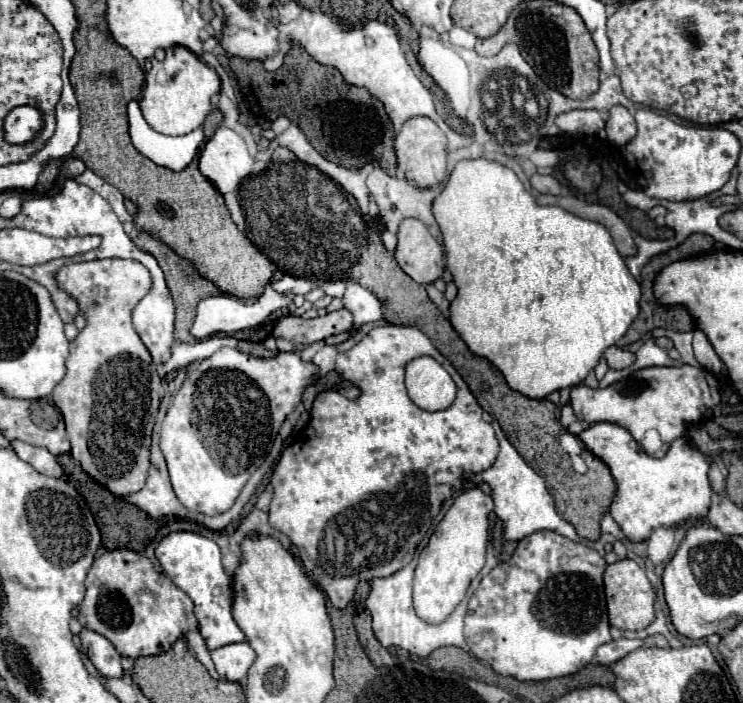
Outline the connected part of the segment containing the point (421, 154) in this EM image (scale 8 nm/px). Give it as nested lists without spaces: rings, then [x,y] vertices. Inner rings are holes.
[[[413,116],[403,124],[401,132],[395,136],[395,154],[399,170],[405,172],[405,178],[411,184],[417,184],[419,188],[429,188],[445,180],[445,142],[445,134],[427,116]]]

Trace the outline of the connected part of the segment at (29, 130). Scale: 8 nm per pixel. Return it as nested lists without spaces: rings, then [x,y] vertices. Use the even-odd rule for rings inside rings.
[[[15,106],[9,110],[9,114],[5,116],[3,120],[3,136],[5,138],[25,138],[25,144],[27,142],[33,142],[35,136],[43,130],[45,122],[43,122],[43,112],[35,106]]]

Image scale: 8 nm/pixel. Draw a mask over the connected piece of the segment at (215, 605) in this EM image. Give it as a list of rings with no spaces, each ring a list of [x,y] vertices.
[[[173,532],[159,542],[155,552],[165,576],[169,576],[173,584],[179,586],[193,600],[195,616],[199,620],[199,632],[205,638],[207,650],[215,650],[233,642],[243,642],[245,634],[231,616],[231,578],[225,574],[221,566],[219,546],[213,540],[199,534]]]

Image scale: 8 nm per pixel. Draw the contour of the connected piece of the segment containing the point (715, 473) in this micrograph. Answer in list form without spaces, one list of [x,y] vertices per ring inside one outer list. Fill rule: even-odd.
[[[711,462],[711,468],[709,468],[709,478],[711,478],[711,484],[713,484],[713,490],[715,492],[723,492],[723,474],[719,470],[719,466],[715,462]]]

